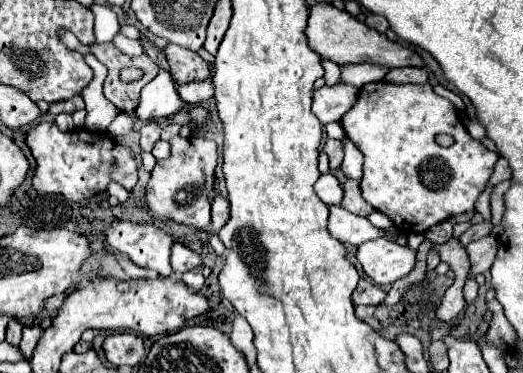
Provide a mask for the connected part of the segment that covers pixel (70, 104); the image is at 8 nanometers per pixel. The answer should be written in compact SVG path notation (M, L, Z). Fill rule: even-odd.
M78 95L78 97L72 97L68 101L58 101L58 103L52 103L48 107L48 115L58 115L58 113L74 113L78 109L84 109L84 99Z

